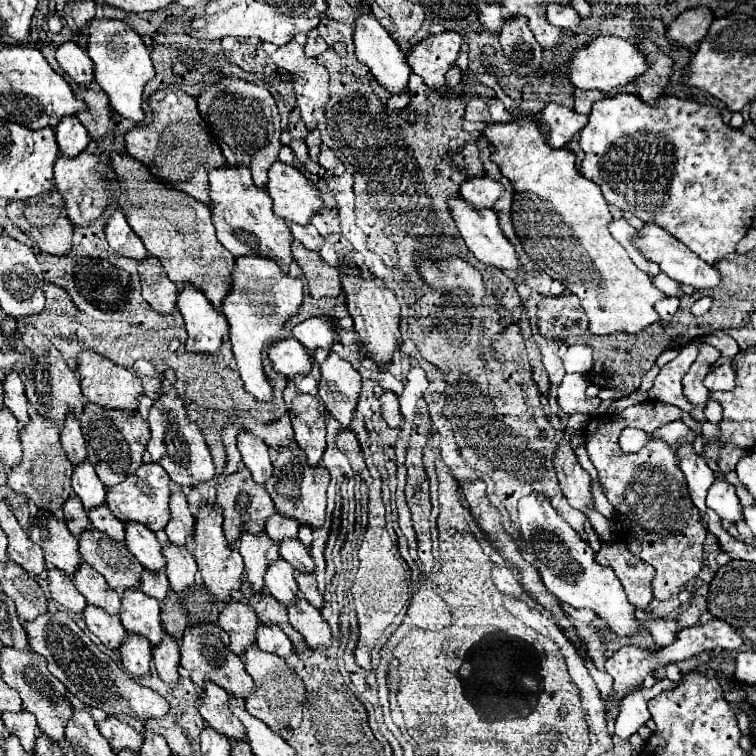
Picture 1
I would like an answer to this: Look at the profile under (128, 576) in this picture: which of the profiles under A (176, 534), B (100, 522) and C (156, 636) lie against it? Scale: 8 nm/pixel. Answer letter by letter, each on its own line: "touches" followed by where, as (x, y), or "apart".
A: apart
B: touches (107, 535)
C: touches (130, 589)

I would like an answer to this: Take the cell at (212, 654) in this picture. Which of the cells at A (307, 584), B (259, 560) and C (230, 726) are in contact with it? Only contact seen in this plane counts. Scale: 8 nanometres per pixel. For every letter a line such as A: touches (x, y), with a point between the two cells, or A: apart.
A: apart
B: apart
C: touches (214, 685)

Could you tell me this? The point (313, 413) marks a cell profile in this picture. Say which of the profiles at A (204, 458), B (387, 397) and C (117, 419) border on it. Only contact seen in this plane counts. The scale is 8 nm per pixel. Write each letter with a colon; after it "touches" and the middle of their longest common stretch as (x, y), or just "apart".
A: apart
B: apart
C: apart

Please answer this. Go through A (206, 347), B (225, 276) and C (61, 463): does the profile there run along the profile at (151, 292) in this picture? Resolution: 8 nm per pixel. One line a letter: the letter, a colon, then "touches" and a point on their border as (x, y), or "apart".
A: touches (177, 298)
B: touches (165, 271)
C: apart

